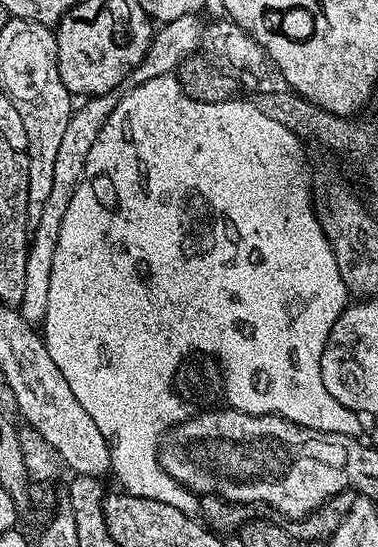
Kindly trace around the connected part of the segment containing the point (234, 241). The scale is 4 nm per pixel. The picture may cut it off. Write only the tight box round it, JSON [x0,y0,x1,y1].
[41,74,356,517]

